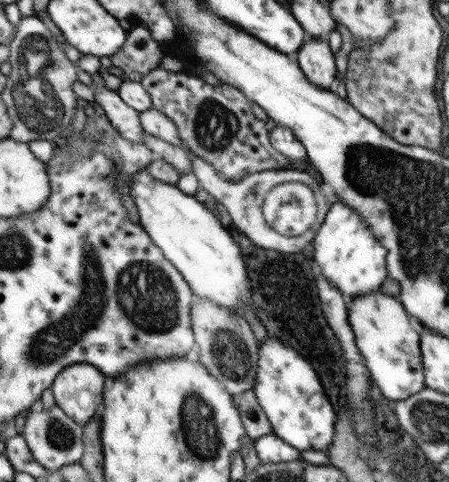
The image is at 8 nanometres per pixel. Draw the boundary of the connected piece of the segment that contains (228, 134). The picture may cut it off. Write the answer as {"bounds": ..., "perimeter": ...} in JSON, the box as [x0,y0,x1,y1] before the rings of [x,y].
{"bounds":[141,67,306,180],"perimeter":[[[161,67],[155,68],[154,70],[151,70],[148,72],[148,74],[145,74],[142,77],[141,83],[143,84],[144,90],[148,92],[150,95],[151,101],[153,102],[153,108],[156,110],[159,110],[162,112],[162,114],[165,114],[168,118],[172,119],[172,122],[176,125],[178,136],[180,137],[180,140],[190,149],[196,156],[199,156],[204,162],[207,162],[208,164],[211,164],[216,171],[222,172],[223,178],[226,178],[226,180],[230,180],[236,176],[242,176],[242,175],[249,175],[255,172],[262,172],[263,170],[274,170],[274,169],[288,169],[289,166],[292,164],[292,169],[298,169],[298,170],[304,170],[306,159],[303,160],[289,160],[289,158],[286,158],[283,154],[280,154],[273,146],[272,143],[269,141],[269,132],[265,123],[265,120],[258,119],[253,112],[253,107],[251,107],[251,102],[248,98],[245,98],[245,94],[238,90],[237,88],[234,88],[230,85],[212,85],[206,83],[204,79],[202,79],[201,76],[198,74],[186,74],[186,73],[172,73],[168,72],[166,69],[162,69]]]}

